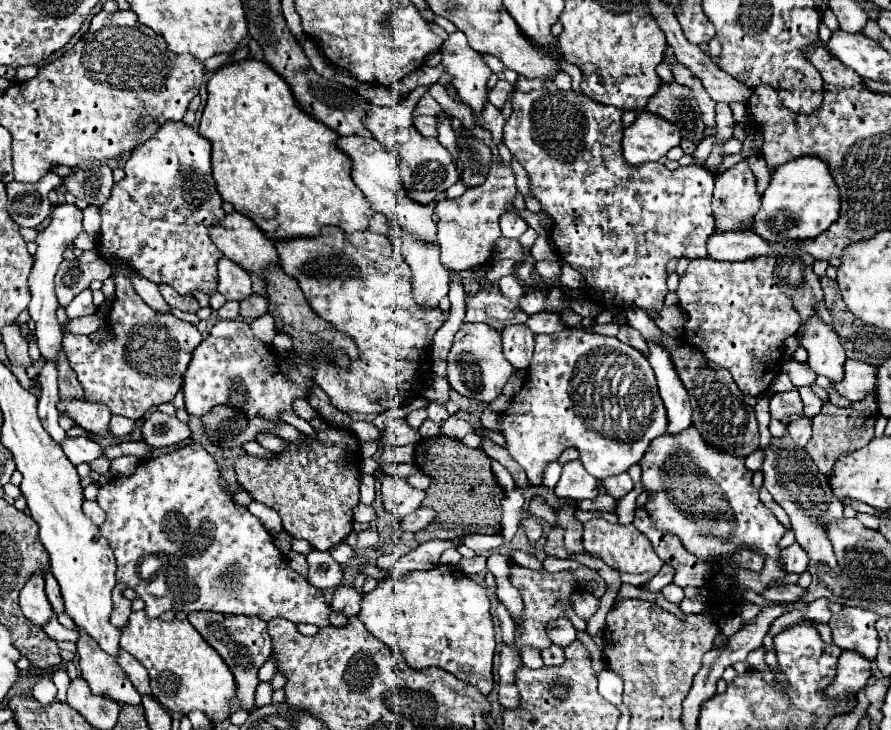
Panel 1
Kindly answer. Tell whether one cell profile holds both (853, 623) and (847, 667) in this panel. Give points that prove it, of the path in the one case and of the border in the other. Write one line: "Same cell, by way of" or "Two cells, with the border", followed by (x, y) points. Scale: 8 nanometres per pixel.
Two cells, with the border (843, 651), (849, 650), (852, 652), (859, 652), (862, 656), (864, 656), (864, 658), (866, 658), (866, 660), (868, 660), (868, 662), (872, 663)

